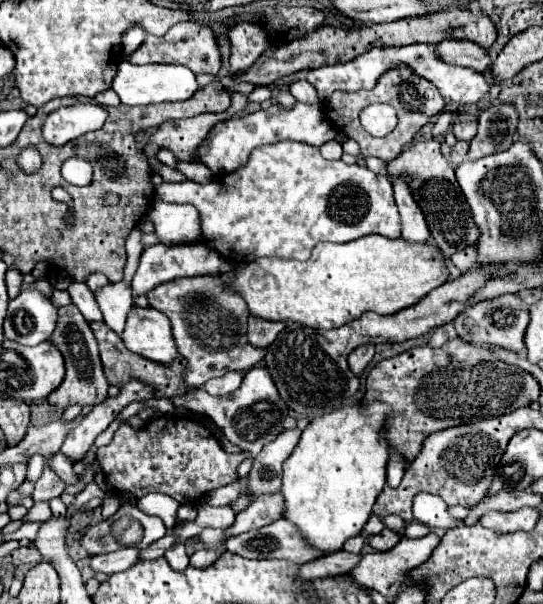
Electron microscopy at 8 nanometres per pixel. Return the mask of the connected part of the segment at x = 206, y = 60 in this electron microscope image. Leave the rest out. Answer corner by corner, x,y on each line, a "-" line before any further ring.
176,23
174,27
168,29
166,35
156,37
156,35
146,35
144,43
126,57
132,65
148,65
148,63
178,63
186,65
194,75
200,73
212,73
216,75
220,69
220,51
214,39
214,33
208,25
202,23

